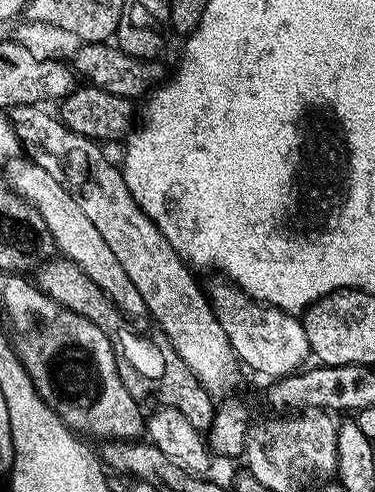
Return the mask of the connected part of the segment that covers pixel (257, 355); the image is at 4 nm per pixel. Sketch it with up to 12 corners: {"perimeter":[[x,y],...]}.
{"perimeter":[[231,283],[210,289],[230,347],[268,379],[310,357],[303,320]]}

